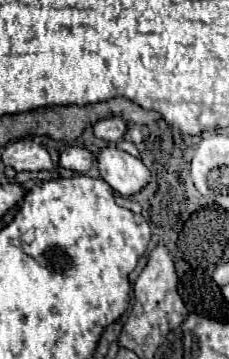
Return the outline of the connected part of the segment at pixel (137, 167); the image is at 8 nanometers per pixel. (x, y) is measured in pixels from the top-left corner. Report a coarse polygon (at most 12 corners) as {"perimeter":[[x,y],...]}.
{"perimeter":[[109,145],[97,155],[101,179],[131,197],[151,179],[149,169]]}

